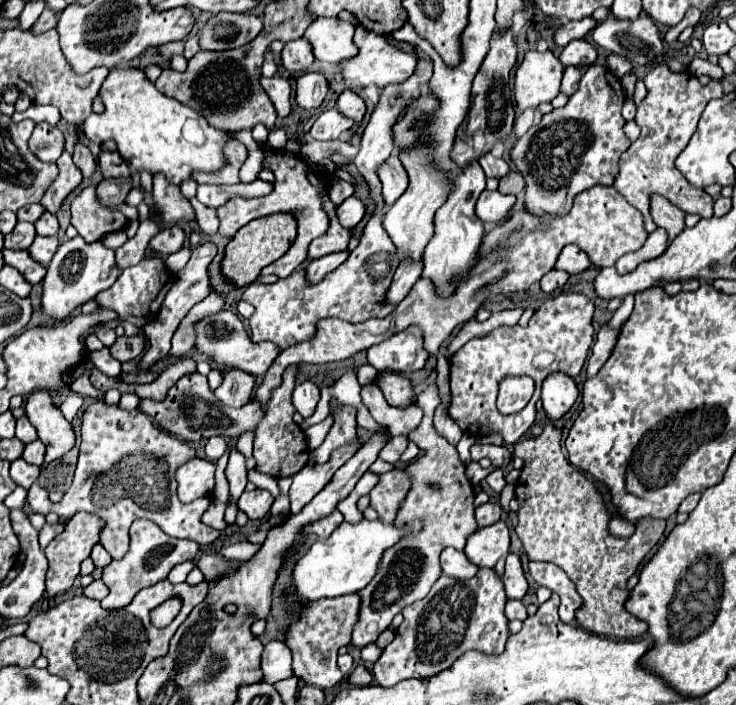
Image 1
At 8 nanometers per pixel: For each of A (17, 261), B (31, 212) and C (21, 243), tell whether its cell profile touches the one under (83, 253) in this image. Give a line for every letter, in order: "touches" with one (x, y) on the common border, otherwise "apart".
A: touches (46, 274)
B: apart
C: apart

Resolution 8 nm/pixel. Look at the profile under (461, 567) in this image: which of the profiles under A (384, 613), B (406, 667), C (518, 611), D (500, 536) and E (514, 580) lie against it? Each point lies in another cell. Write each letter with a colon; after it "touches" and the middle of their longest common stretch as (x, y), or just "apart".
A: touches (442, 551)
B: touches (459, 578)
C: apart
D: touches (469, 559)
E: apart

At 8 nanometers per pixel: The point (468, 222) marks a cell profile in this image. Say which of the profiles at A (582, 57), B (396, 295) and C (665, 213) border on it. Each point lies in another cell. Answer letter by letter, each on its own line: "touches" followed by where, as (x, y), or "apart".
A: apart
B: touches (422, 267)
C: apart

